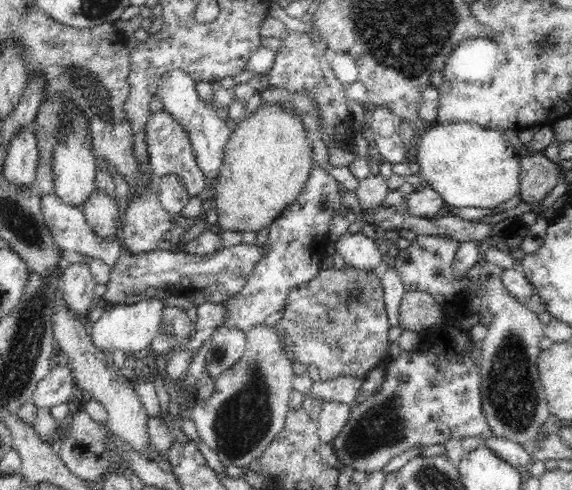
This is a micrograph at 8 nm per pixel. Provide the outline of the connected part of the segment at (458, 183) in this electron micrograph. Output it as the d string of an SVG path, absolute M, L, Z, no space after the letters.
M466 122L436 123L425 129L423 135L417 136L414 145L414 157L416 157L416 163L420 165L420 177L442 196L452 211L460 207L493 209L519 193L520 159L528 151L525 149L525 143L518 139L517 130L488 129Z

